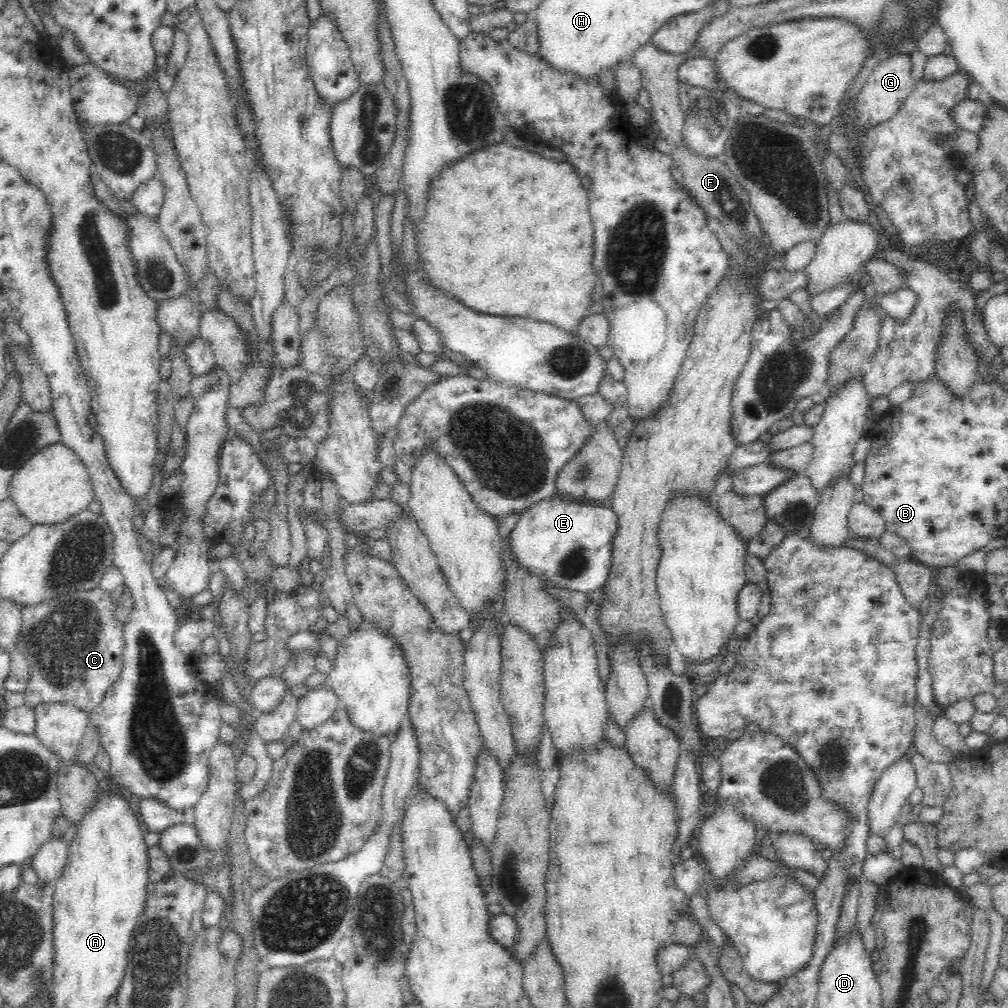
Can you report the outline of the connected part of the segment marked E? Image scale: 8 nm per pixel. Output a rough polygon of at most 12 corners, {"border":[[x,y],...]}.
{"border":[[561,496],[510,532],[526,571],[588,593],[612,568],[618,515]]}

